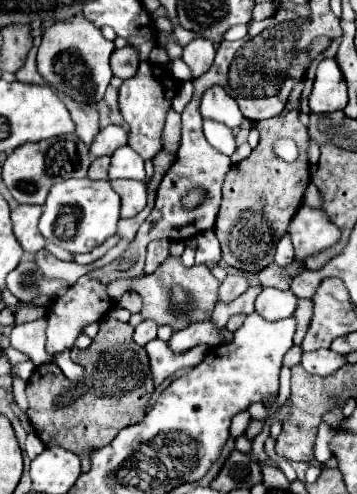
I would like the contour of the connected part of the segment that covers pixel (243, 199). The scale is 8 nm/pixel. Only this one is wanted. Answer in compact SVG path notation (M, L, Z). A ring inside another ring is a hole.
M299 82L285 106L285 110L263 122L255 122L253 128L261 134L259 146L251 152L249 158L233 164L223 182L223 202L215 222L215 234L221 242L223 262L257 274L259 270L267 268L273 262L275 246L287 232L287 226L293 214L299 210L307 184L311 182L309 174L309 160L307 160L307 128L299 122L299 98L303 92L303 82ZM277 138L291 138L299 146L299 158L295 162L283 162L273 154L273 140Z

